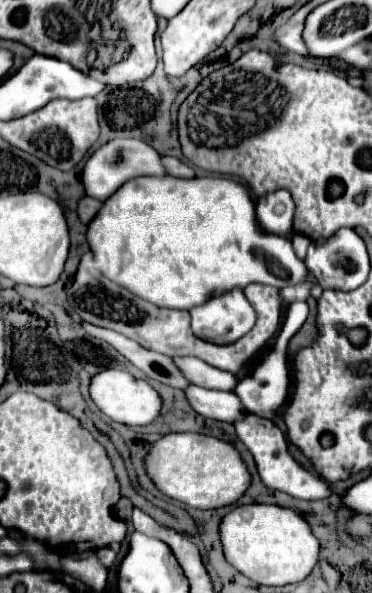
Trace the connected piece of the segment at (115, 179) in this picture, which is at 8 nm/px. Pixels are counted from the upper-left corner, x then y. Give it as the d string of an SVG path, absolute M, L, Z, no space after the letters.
M113 139L105 145L101 145L85 163L83 173L81 173L81 183L85 187L85 195L105 201L113 191L117 191L125 181L141 175L167 175L165 169L161 167L159 153L143 143L141 139Z

